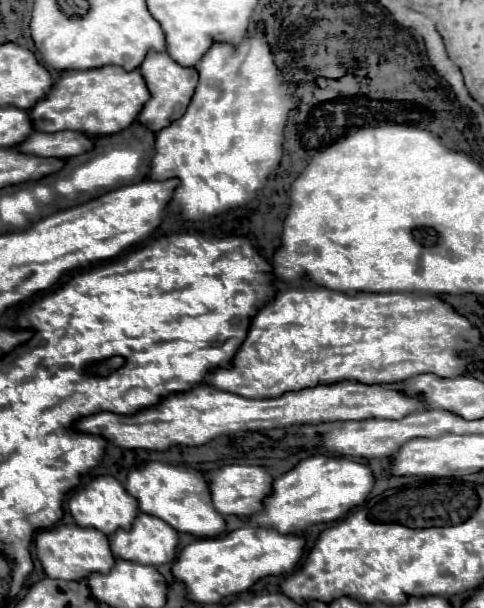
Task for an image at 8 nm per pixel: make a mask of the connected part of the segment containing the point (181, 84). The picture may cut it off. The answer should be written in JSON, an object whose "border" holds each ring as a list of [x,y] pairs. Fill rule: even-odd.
{"border":[[[152,50],[146,56],[146,60],[142,62],[140,72],[142,72],[142,76],[144,76],[146,84],[148,84],[148,90],[152,94],[152,98],[144,104],[138,120],[144,126],[148,126],[150,130],[160,132],[162,128],[166,128],[174,120],[174,114],[176,114],[176,118],[180,118],[186,112],[186,108],[188,108],[188,104],[190,104],[190,100],[194,96],[196,84],[198,84],[198,70],[180,66],[178,62],[174,62],[170,58],[168,52],[154,52]],[[174,108],[176,108],[176,112],[174,112]]]}

